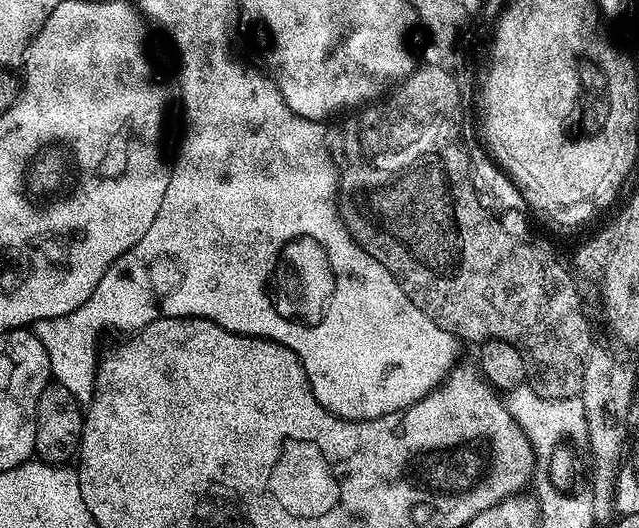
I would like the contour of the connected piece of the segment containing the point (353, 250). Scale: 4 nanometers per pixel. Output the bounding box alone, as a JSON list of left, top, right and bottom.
[33,67,457,421]

